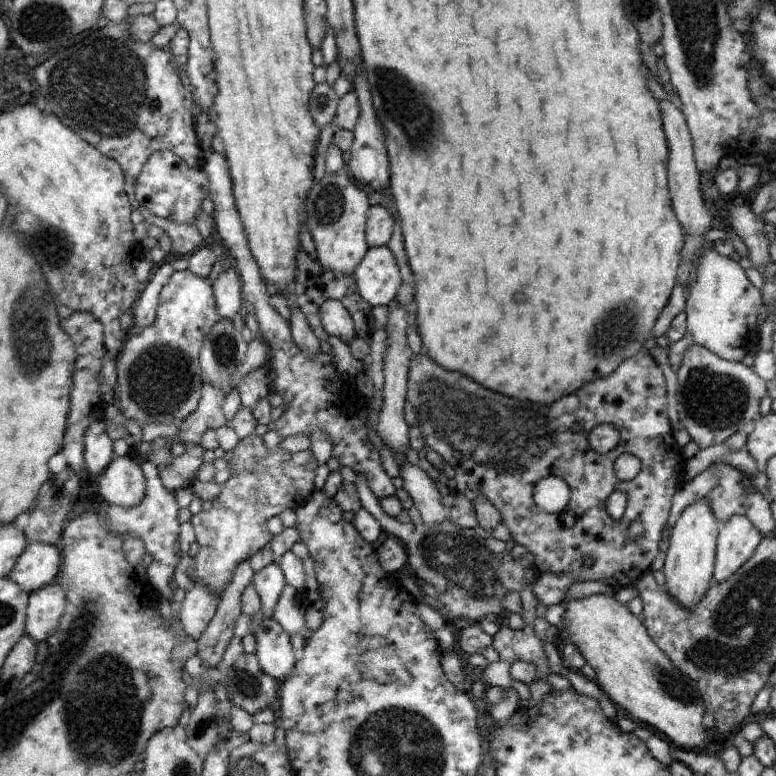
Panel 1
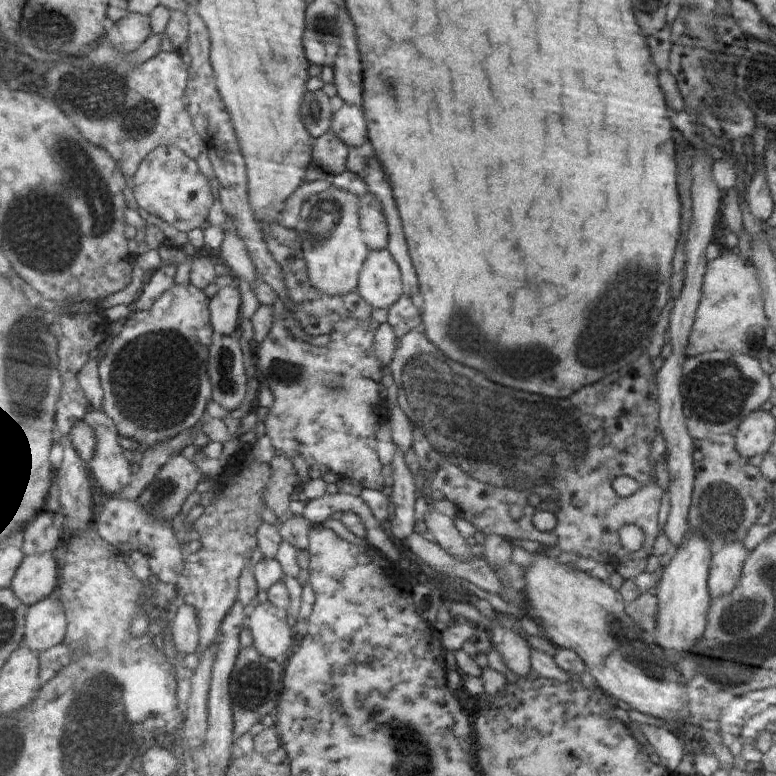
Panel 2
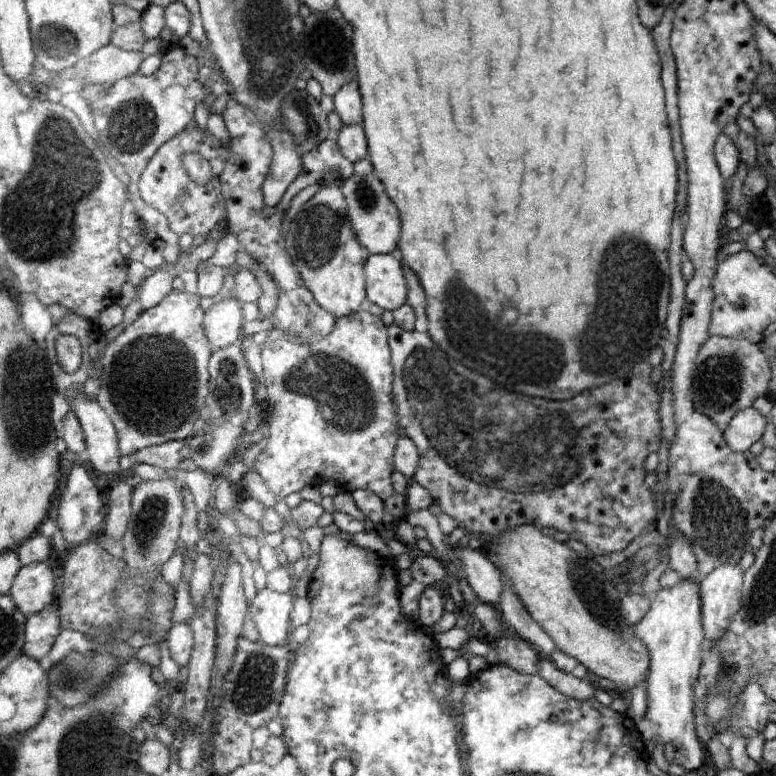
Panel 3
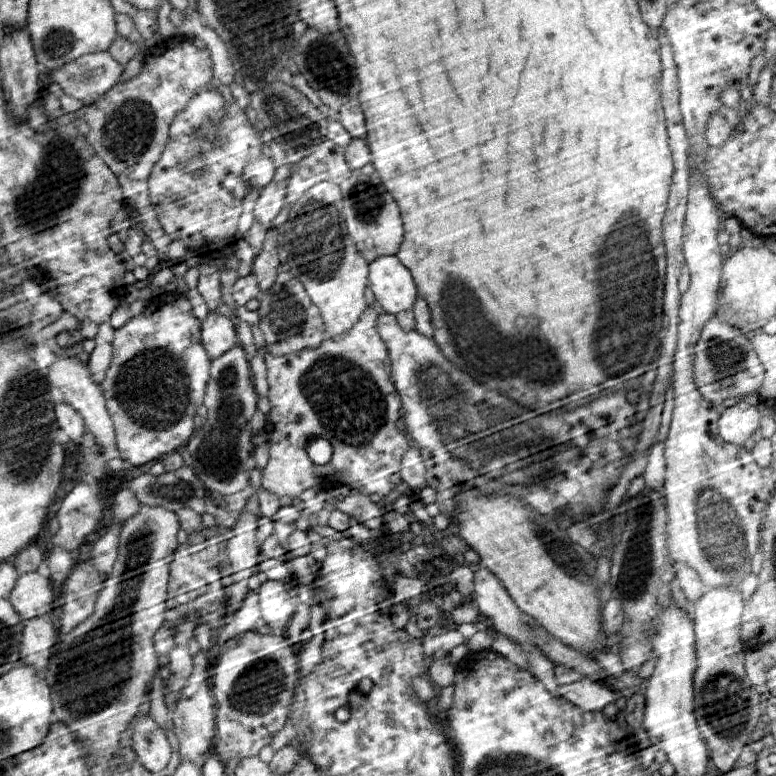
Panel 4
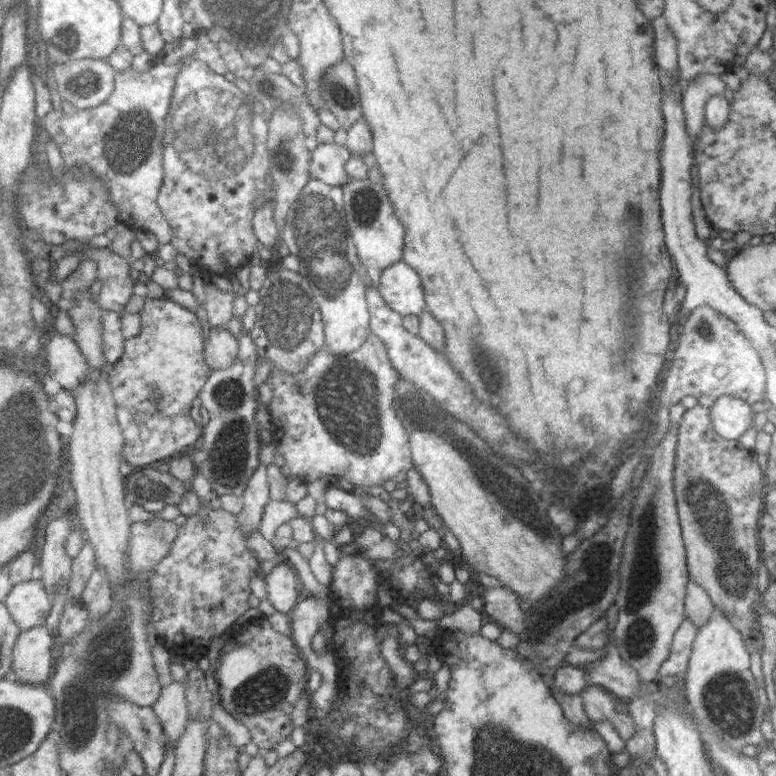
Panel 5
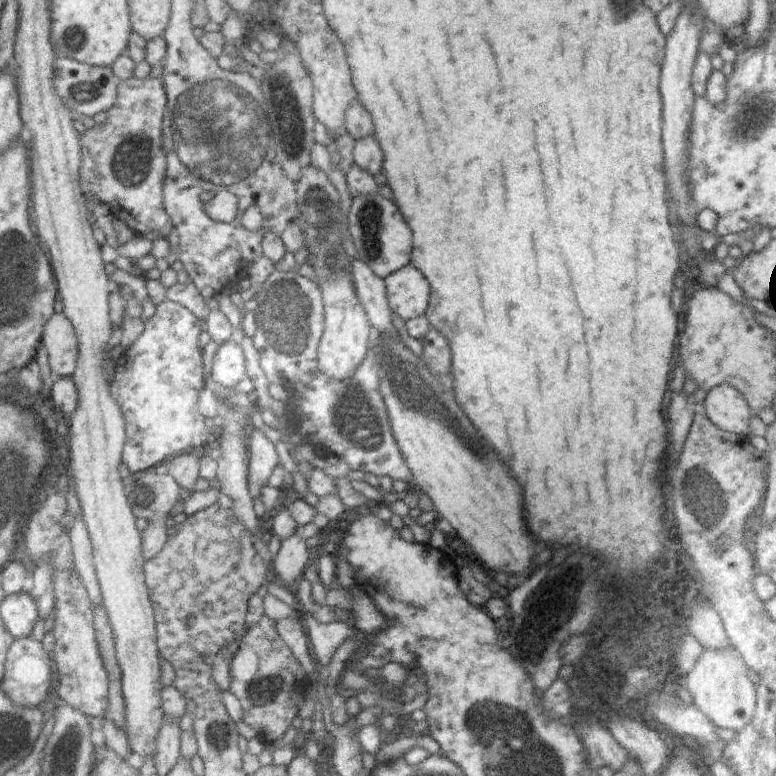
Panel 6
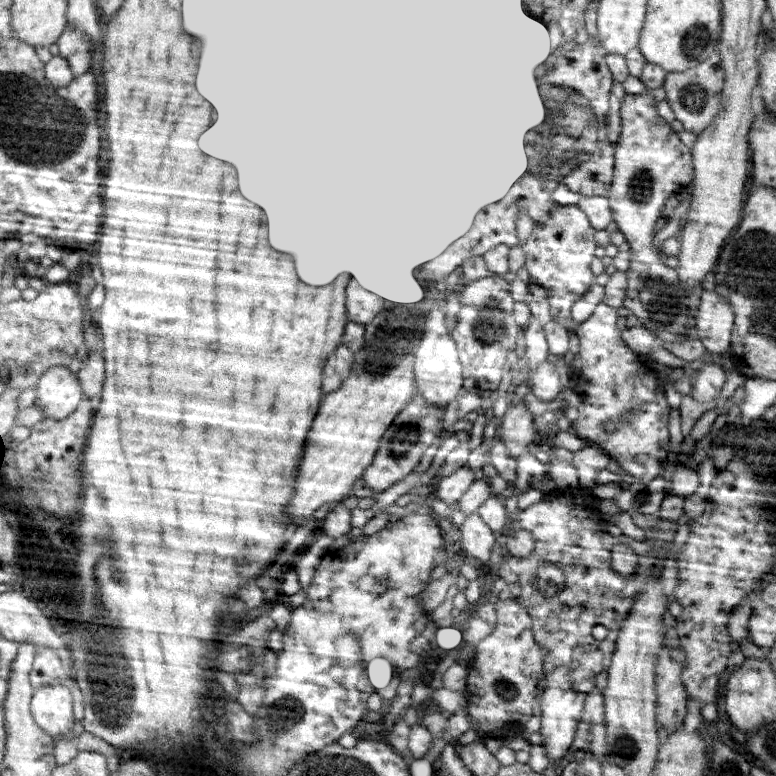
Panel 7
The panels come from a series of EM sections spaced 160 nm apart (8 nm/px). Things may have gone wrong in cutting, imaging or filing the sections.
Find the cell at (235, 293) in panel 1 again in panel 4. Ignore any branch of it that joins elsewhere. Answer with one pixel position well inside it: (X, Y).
(219, 333)

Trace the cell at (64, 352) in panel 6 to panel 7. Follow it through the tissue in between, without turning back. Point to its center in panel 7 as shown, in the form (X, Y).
(713, 325)

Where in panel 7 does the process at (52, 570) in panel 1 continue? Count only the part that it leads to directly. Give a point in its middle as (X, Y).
(763, 625)

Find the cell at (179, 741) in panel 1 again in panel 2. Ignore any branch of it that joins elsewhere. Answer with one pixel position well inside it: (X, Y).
(156, 763)

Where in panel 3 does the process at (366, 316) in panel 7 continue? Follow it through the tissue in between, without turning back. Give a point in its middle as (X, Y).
(388, 286)

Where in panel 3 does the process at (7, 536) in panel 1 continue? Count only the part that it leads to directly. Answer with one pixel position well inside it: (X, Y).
(1, 574)

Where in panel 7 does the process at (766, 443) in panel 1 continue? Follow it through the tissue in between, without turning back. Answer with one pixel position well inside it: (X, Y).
(57, 394)

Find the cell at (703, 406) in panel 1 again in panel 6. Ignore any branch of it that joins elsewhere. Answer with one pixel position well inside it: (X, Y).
(721, 343)

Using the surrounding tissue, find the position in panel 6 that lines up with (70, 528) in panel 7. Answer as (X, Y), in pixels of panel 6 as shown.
(705, 528)

